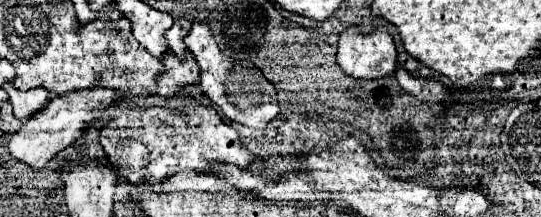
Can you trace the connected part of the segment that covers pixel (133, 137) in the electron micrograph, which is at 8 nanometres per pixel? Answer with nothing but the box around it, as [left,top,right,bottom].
[99,95,255,183]

